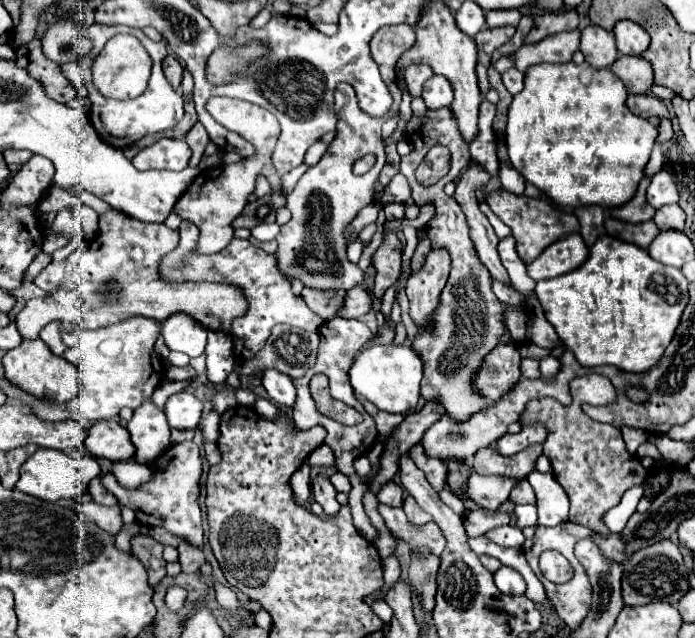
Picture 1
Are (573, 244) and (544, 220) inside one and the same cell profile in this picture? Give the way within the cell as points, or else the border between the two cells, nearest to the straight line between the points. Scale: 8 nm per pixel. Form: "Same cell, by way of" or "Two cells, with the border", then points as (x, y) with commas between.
Two cells, with the border (526, 264), (536, 260), (545, 248), (554, 244), (557, 240), (566, 238), (569, 234), (579, 233)

